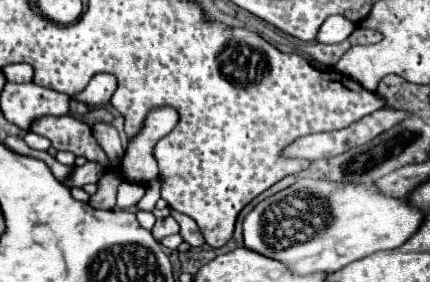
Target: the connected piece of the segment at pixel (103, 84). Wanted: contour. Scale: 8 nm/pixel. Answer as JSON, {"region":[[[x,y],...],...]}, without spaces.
{"region":[[[96,73],[90,79],[88,87],[82,93],[74,95],[74,99],[84,103],[84,105],[88,105],[88,107],[104,105],[104,103],[110,101],[114,91],[116,91],[116,77],[110,75],[110,73]]]}

